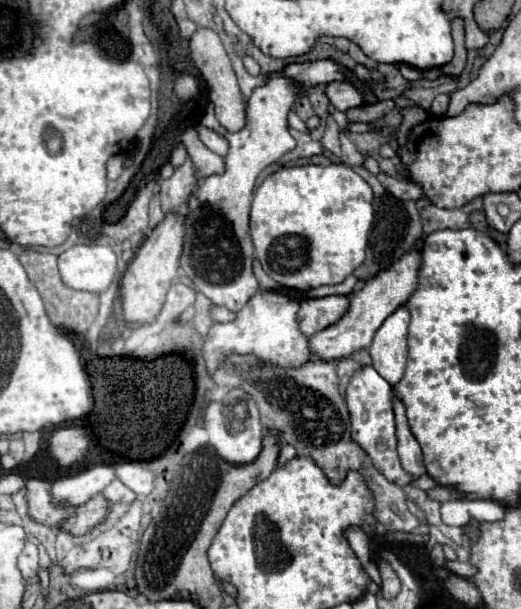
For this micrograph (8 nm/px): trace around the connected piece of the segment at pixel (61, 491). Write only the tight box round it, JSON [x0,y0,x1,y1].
[53,465,117,505]

